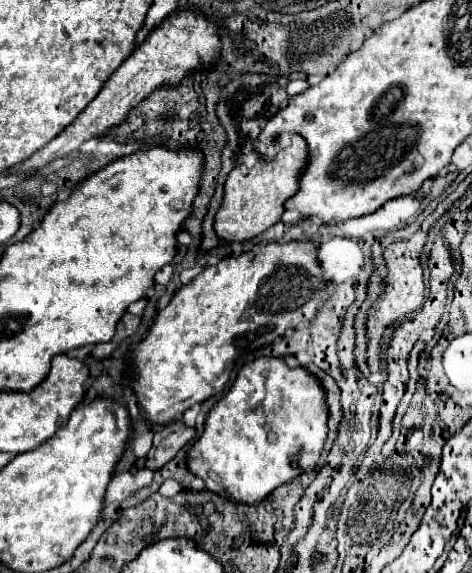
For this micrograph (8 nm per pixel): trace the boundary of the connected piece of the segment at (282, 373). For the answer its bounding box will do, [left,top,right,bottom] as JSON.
[188,358,328,504]

